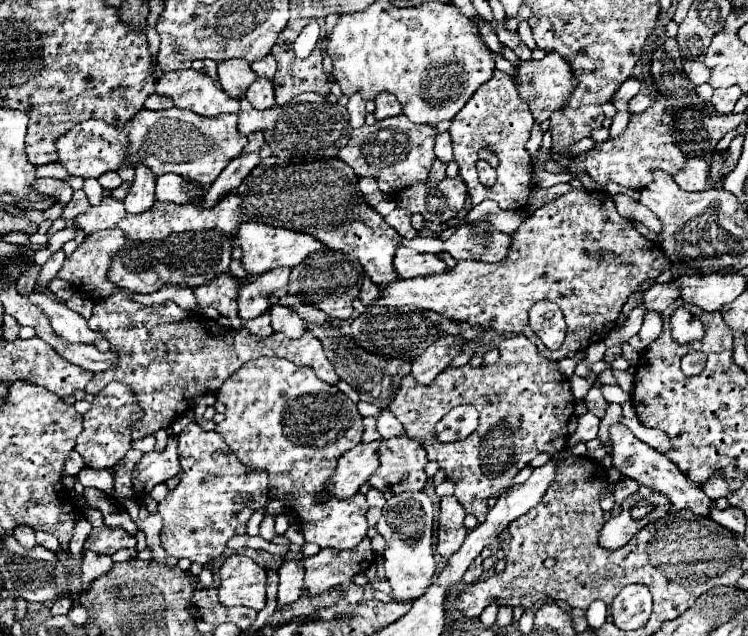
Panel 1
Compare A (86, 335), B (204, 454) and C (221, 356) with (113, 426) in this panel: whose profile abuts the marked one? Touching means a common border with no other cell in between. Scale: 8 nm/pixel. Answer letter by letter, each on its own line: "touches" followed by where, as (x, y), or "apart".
A: apart
B: apart
C: touches (136, 398)

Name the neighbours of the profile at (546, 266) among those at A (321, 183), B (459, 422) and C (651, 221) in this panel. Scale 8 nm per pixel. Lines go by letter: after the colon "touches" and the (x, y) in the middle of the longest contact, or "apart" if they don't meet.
A: touches (387, 282)
B: apart
C: touches (618, 211)

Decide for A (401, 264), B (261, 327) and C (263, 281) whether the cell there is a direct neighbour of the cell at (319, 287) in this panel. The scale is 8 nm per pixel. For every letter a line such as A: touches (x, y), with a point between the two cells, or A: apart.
A: apart
B: apart
C: touches (289, 276)

